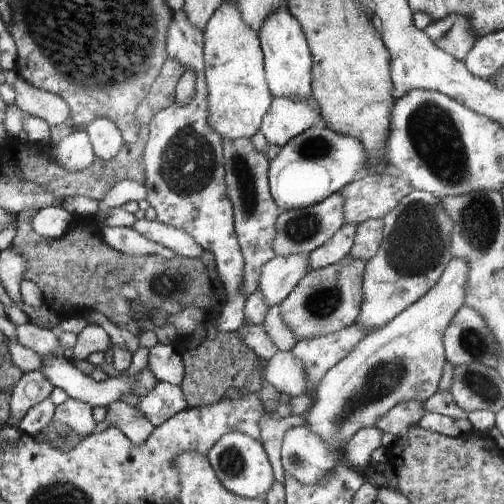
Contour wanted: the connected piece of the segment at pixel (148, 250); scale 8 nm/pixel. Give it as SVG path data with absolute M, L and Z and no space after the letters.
M104 226L100 227L100 235L103 242L106 242L111 248L126 255L133 255L134 257L157 255L168 261L178 256L178 254L167 247L161 246L157 242L149 240L138 232L135 232L132 227L111 228Z

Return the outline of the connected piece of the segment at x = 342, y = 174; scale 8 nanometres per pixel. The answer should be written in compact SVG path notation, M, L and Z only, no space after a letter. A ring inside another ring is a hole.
M326 126L311 127L290 140L269 162L269 192L281 211L304 209L323 202L364 174L367 160L363 145L353 137L336 135Z

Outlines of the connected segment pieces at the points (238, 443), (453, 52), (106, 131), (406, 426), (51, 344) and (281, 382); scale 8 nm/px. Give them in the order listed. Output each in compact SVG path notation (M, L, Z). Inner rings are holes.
M241 431L224 434L213 444L206 456L220 483L229 492L246 499L263 499L276 479L262 444Z
M452 14L443 20L431 23L424 31L431 44L447 53L457 62L463 62L474 46L476 39L462 16Z
M97 117L81 128L88 134L94 155L98 159L111 160L124 143L117 125L107 117Z
M407 401L394 406L375 427L383 433L392 434L396 440L408 435L409 429L415 426L427 411L423 410L424 401Z
M28 322L16 327L17 342L31 352L38 354L42 359L54 356L63 356L63 349L57 337L50 329Z
M277 351L274 357L268 359L262 366L262 377L277 392L287 395L288 397L297 397L301 394L308 394L307 379L305 378L303 369L290 351Z

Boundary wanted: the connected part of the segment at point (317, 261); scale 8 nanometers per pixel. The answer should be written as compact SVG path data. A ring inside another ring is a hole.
M344 224L325 244L310 252L307 262L311 271L337 264L349 256L356 228Z

